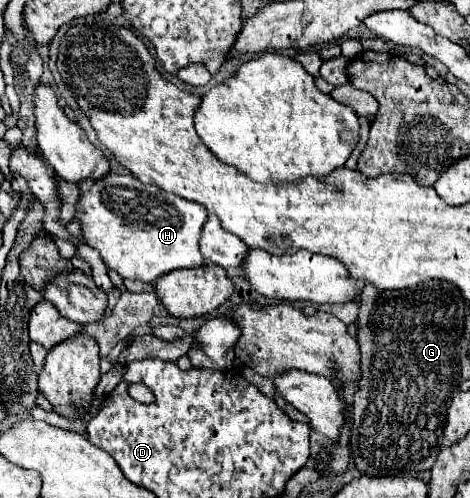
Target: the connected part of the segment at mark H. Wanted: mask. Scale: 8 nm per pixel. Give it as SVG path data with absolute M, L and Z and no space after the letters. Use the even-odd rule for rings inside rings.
M109 174L101 180L97 180L87 194L79 198L81 214L79 224L83 232L85 244L95 248L101 256L107 268L117 272L123 280L141 280L141 282L155 282L159 276L179 270L179 268L195 268L205 264L201 252L199 252L199 236L201 226L207 218L207 210L199 206L197 202L187 202L183 198L177 198L175 194L167 194L159 190L159 186L143 184L131 174Z

